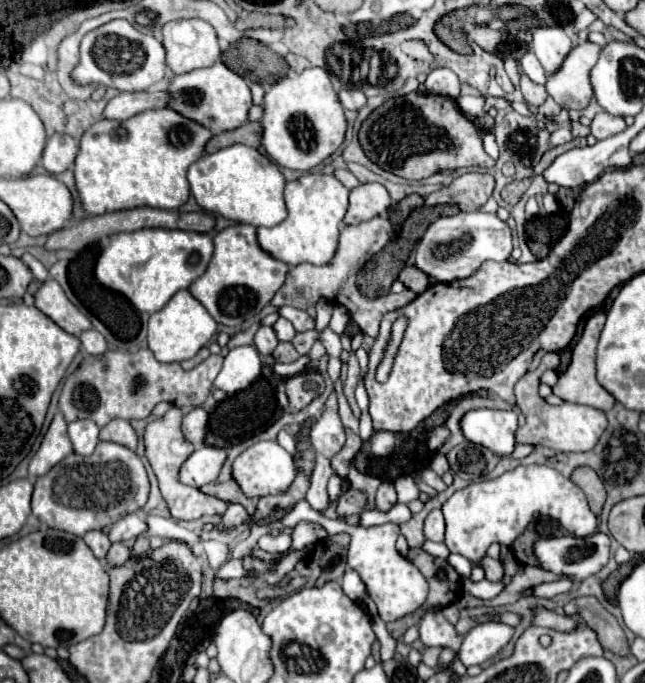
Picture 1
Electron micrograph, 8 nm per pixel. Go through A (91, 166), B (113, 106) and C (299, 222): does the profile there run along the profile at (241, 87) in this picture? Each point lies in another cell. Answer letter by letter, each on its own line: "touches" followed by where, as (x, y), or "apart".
A: touches (192, 119)
B: touches (170, 94)
C: apart

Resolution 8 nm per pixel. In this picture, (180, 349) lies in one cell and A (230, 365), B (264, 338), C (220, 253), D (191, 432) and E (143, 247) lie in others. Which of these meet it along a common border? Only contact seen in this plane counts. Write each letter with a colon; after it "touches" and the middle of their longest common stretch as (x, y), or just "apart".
A: apart
B: apart
C: touches (204, 307)
D: apart
E: touches (170, 299)

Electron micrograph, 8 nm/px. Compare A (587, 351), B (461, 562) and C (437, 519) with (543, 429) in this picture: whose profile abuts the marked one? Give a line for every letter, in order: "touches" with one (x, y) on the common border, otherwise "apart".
A: touches (585, 405)
B: apart
C: apart

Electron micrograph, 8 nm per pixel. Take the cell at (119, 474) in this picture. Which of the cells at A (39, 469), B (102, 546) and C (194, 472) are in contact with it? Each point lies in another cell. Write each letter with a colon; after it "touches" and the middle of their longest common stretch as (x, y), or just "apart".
A: touches (56, 464)
B: touches (92, 530)
C: apart

